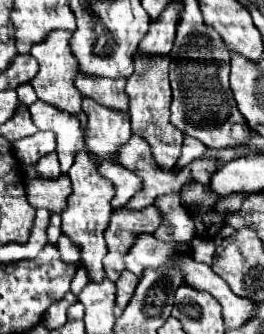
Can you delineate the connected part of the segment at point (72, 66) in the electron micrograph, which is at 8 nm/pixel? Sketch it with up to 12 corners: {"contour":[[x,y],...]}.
{"contour":[[49,35],[31,49],[41,101],[83,121],[73,83],[79,63],[71,35]]}

